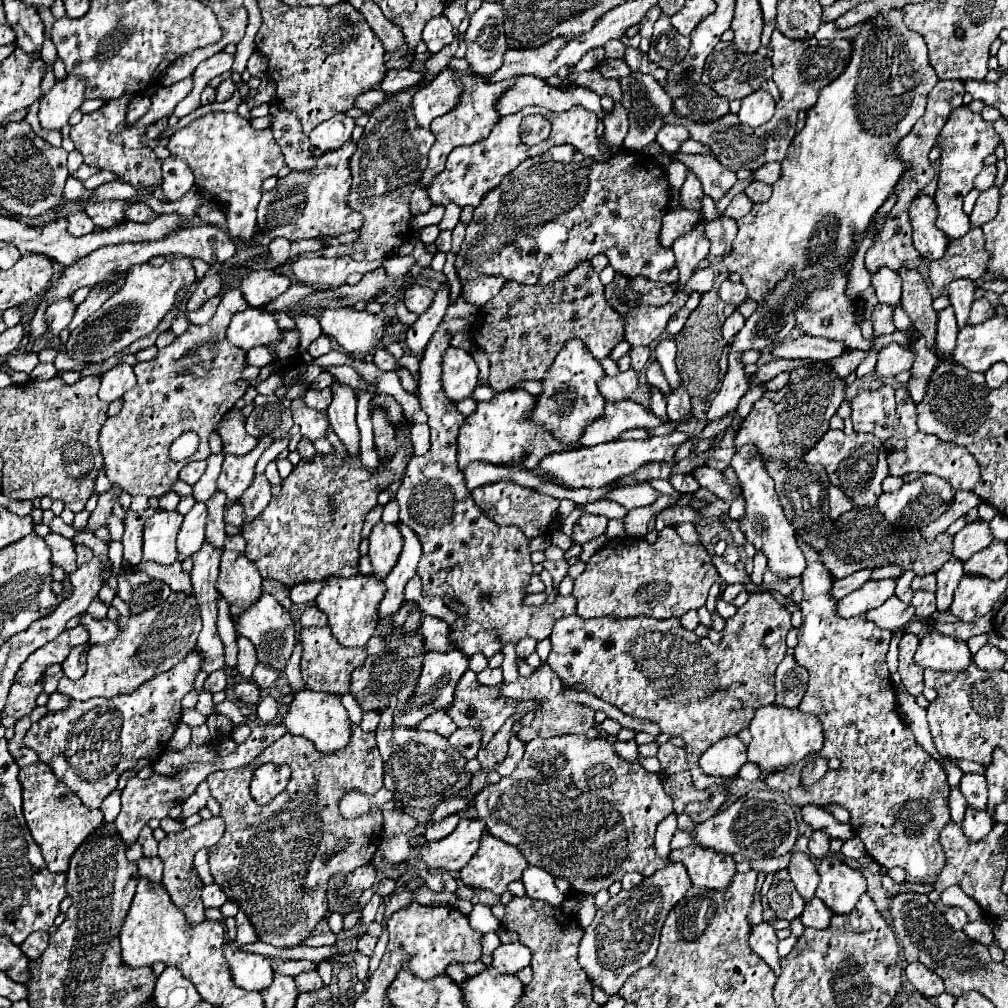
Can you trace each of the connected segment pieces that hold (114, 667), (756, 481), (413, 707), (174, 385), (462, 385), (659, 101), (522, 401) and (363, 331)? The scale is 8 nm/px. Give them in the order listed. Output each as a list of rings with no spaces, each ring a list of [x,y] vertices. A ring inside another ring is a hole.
[[[170,593],[170,597],[158,607],[146,609],[140,615],[120,617],[118,623],[122,623],[122,635],[118,635],[114,643],[94,645],[86,675],[78,681],[62,677],[62,681],[58,681],[58,693],[80,701],[90,697],[118,697],[130,693],[150,677],[174,667],[174,663],[192,651],[202,627],[196,599],[182,593]]]
[[[742,447],[742,451],[736,451],[736,455],[732,459],[732,467],[740,479],[742,495],[746,501],[746,513],[738,519],[740,531],[744,533],[746,541],[752,543],[756,547],[756,551],[762,551],[768,557],[768,569],[774,575],[778,575],[780,579],[790,579],[790,577],[802,575],[806,569],[804,553],[800,551],[800,547],[796,543],[794,527],[784,517],[782,505],[774,491],[774,481],[766,473],[762,459],[758,459],[758,451],[754,451],[754,447]]]
[[[452,649],[448,653],[436,653],[436,651],[428,653],[422,661],[422,675],[418,679],[414,699],[402,715],[394,715],[394,727],[414,727],[426,715],[430,715],[438,709],[444,709],[452,701],[454,687],[460,681],[460,677],[466,673],[466,669],[468,669],[468,657],[460,649]]]
[[[230,289],[222,297],[210,323],[190,325],[172,345],[160,349],[154,361],[138,363],[134,367],[138,377],[136,387],[122,397],[124,403],[120,413],[108,417],[100,431],[100,447],[106,459],[106,477],[110,483],[118,483],[132,497],[162,497],[178,481],[180,469],[190,463],[192,457],[206,459],[210,455],[210,433],[216,431],[224,413],[228,413],[246,391],[246,385],[240,381],[240,373],[246,365],[246,351],[226,343],[224,339],[234,311],[244,311],[246,305],[242,293]],[[186,431],[198,433],[200,447],[190,459],[174,463],[168,459],[168,449],[172,441]]]
[[[448,347],[442,357],[442,387],[454,401],[462,401],[472,395],[478,385],[478,365],[464,349]]]
[[[632,71],[630,75],[618,79],[618,83],[622,87],[620,103],[626,109],[628,121],[630,121],[630,131],[624,139],[624,147],[630,149],[630,151],[642,151],[648,143],[652,143],[656,139],[658,129],[664,125],[662,115],[666,115],[666,111],[672,109],[672,101],[670,101],[670,97],[666,97],[662,85],[656,79],[652,79],[650,75]]]
[[[508,389],[496,393],[492,401],[478,403],[476,411],[466,417],[458,435],[458,467],[464,471],[470,461],[486,461],[492,465],[512,465],[534,469],[542,457],[548,453],[562,451],[562,445],[542,427],[528,421],[530,407],[534,405],[534,395],[522,389]]]
[[[350,307],[322,309],[320,327],[322,333],[336,339],[338,345],[354,355],[362,357],[378,345],[384,335],[386,317],[372,315],[368,311],[354,311]]]

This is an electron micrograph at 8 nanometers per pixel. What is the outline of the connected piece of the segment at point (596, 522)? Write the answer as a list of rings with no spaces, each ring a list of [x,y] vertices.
[[[584,513],[584,515],[578,519],[578,525],[574,527],[572,541],[578,543],[578,545],[584,545],[584,543],[588,543],[588,541],[604,535],[606,525],[608,525],[608,517]]]

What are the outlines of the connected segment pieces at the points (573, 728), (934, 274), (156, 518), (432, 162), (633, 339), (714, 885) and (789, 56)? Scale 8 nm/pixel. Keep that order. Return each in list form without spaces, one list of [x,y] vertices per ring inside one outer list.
[[[542,663],[534,675],[518,677],[518,681],[506,683],[502,689],[502,695],[508,699],[542,699],[542,709],[536,711],[536,717],[532,721],[532,727],[528,727],[528,733],[526,729],[524,733],[518,733],[522,741],[532,741],[536,737],[556,737],[556,735],[566,735],[566,733],[586,733],[596,723],[594,709],[562,699],[560,679],[558,675],[554,675],[554,671],[546,663]]]
[[[974,227],[968,231],[968,235],[960,239],[952,239],[948,243],[946,255],[939,260],[927,261],[929,268],[929,278],[932,284],[940,289],[946,287],[952,279],[958,277],[968,277],[968,279],[978,279],[984,275],[988,255],[982,251],[984,239],[982,239],[982,229]]]
[[[156,511],[146,519],[143,529],[143,559],[160,565],[178,561],[176,533],[182,523],[178,511]]]
[[[456,69],[454,73],[456,73],[456,77],[462,81],[464,93],[462,93],[462,97],[460,97],[460,103],[458,103],[452,111],[448,111],[448,113],[442,115],[442,117],[436,117],[436,119],[432,121],[432,125],[430,125],[430,131],[436,135],[436,143],[434,143],[434,147],[430,149],[428,167],[426,167],[426,171],[424,171],[422,179],[420,179],[420,185],[422,185],[424,189],[428,189],[428,185],[432,183],[432,179],[436,179],[436,175],[442,173],[444,163],[446,163],[446,157],[448,157],[448,153],[450,153],[454,147],[458,147],[458,145],[472,145],[472,143],[476,143],[476,141],[480,141],[480,139],[484,139],[484,137],[490,135],[492,127],[494,127],[494,125],[498,123],[498,119],[500,119],[500,115],[498,115],[498,111],[496,111],[496,101],[498,101],[498,97],[500,97],[504,91],[508,91],[508,87],[512,87],[512,85],[516,83],[516,79],[518,79],[518,77],[512,77],[512,79],[506,79],[506,81],[490,83],[490,81],[482,79],[482,75],[474,75],[474,77],[472,77],[470,73],[458,71],[458,69]]]
[[[676,293],[674,299],[662,307],[638,307],[638,311],[630,311],[626,315],[626,341],[636,345],[650,345],[656,341],[664,331],[668,319],[684,307],[688,293]]]
[[[698,845],[674,849],[670,859],[684,863],[692,885],[702,885],[706,889],[724,891],[736,875],[736,861],[732,855],[718,855],[716,851],[706,851]]]
[[[772,31],[772,65],[774,65],[774,83],[778,85],[782,99],[776,105],[776,115],[772,121],[752,129],[748,125],[742,125],[734,113],[726,113],[724,117],[708,123],[698,123],[692,121],[690,117],[678,115],[676,109],[672,109],[666,117],[664,123],[668,125],[682,125],[694,141],[700,141],[702,145],[710,147],[714,157],[730,171],[738,169],[748,169],[756,171],[768,161],[782,161],[786,157],[786,149],[792,143],[796,135],[796,119],[798,111],[810,109],[816,99],[818,91],[832,83],[850,63],[852,57],[852,41],[850,39],[832,39],[832,41],[818,41],[818,39],[808,39],[808,41],[796,41],[784,37],[780,31]]]

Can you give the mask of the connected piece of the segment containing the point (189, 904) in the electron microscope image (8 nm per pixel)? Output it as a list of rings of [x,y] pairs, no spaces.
[[[210,817],[210,819],[204,819],[190,829],[184,829],[182,833],[166,835],[164,841],[160,841],[160,845],[158,845],[158,857],[164,861],[162,885],[168,891],[174,905],[186,913],[186,919],[190,925],[198,925],[204,921],[204,905],[200,899],[202,881],[200,881],[200,877],[194,869],[194,863],[192,863],[194,853],[202,847],[212,847],[222,835],[224,835],[224,821],[220,817]]]

